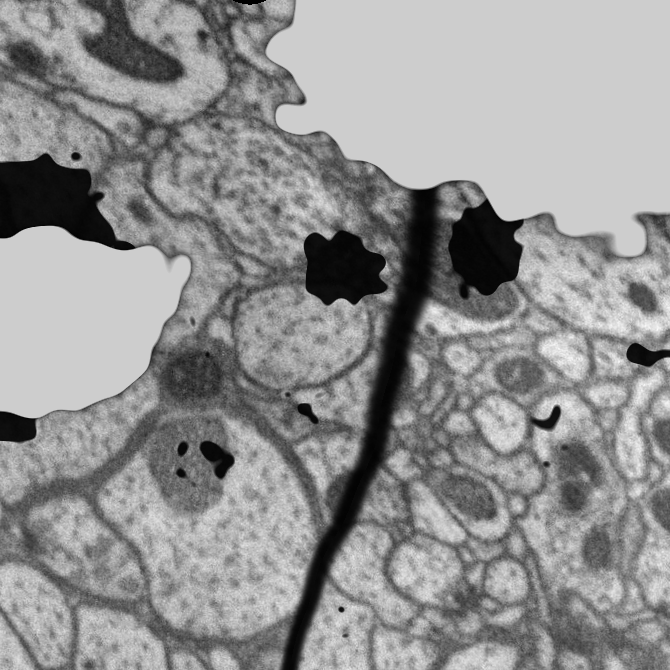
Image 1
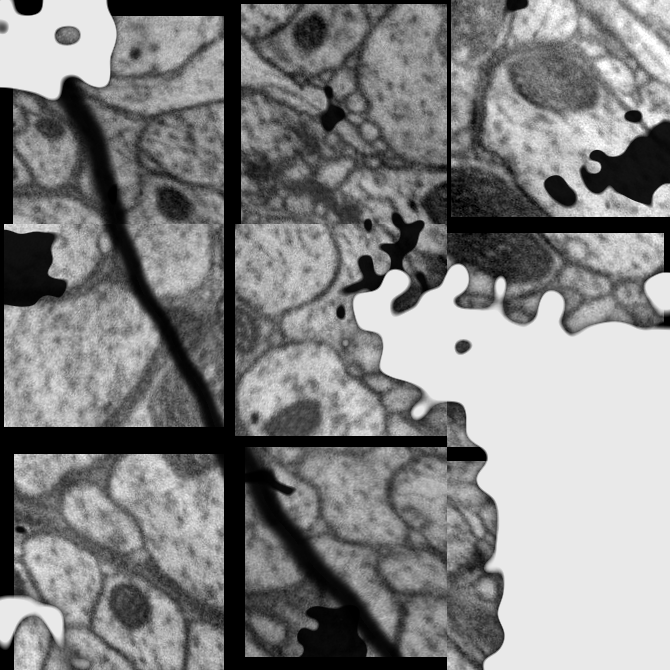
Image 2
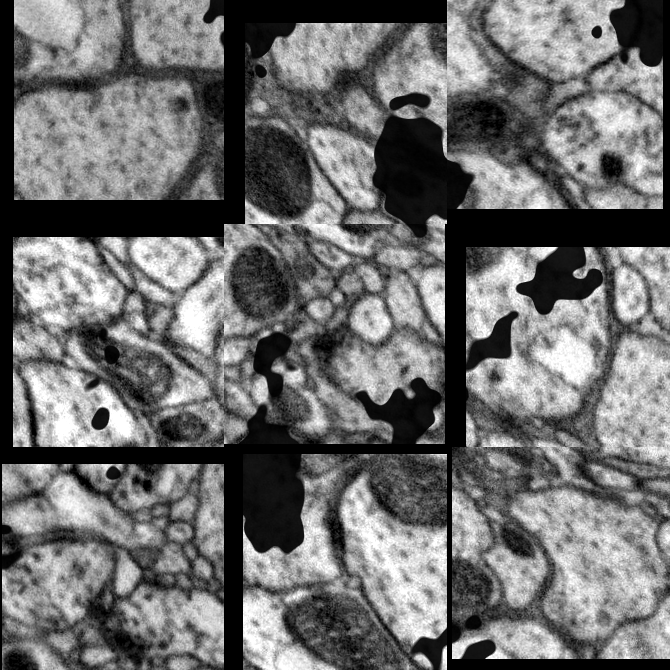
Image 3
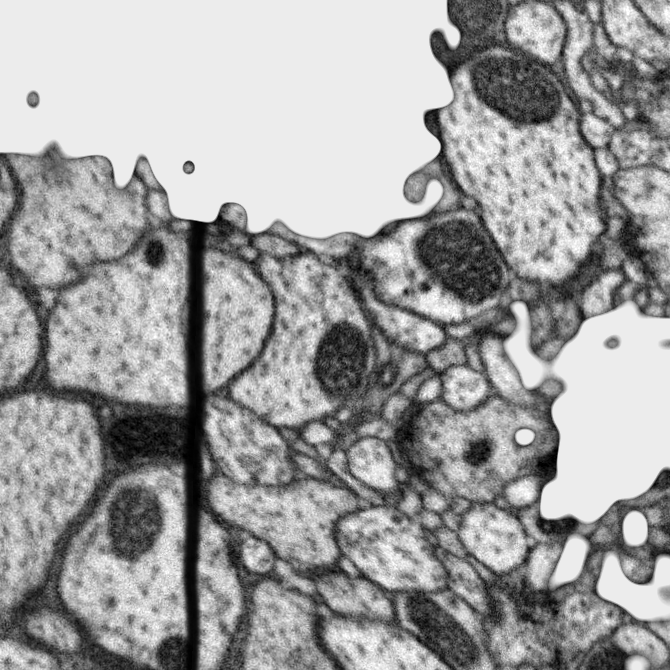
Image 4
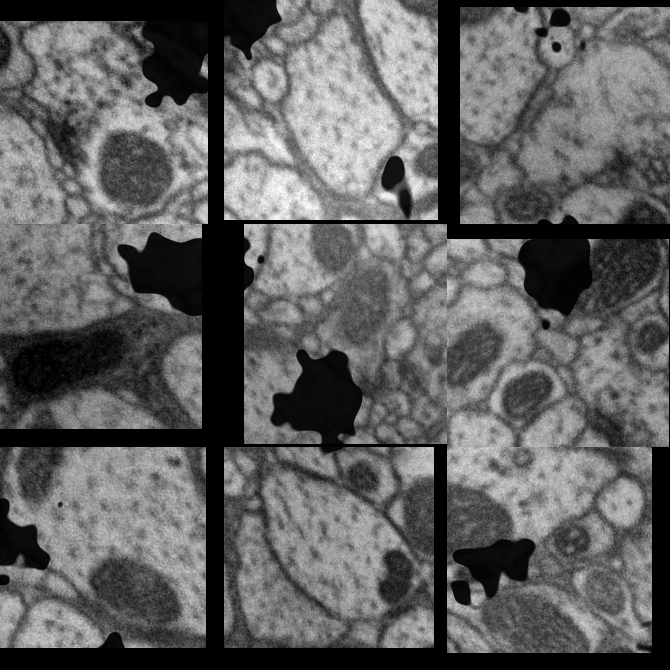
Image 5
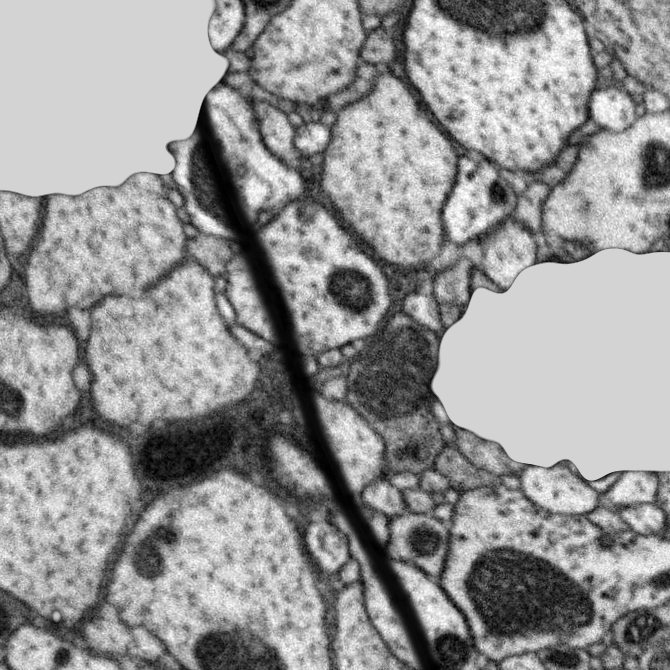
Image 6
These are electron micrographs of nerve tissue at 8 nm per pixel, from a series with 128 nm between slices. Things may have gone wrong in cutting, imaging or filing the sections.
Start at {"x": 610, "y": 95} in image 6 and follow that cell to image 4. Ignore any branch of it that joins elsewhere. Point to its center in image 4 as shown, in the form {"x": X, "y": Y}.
{"x": 598, "y": 132}

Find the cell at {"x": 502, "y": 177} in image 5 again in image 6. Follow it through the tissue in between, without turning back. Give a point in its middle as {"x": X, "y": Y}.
{"x": 529, "y": 210}

